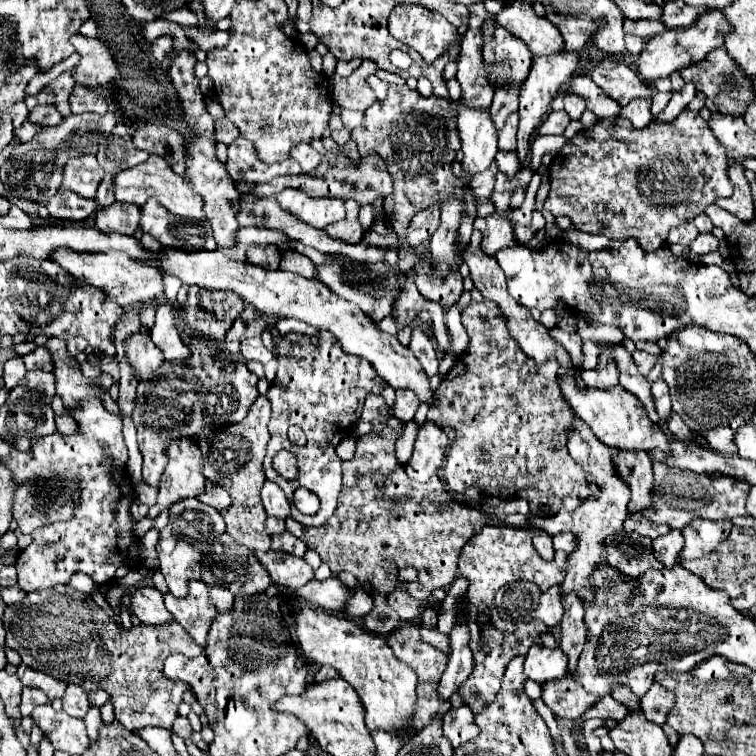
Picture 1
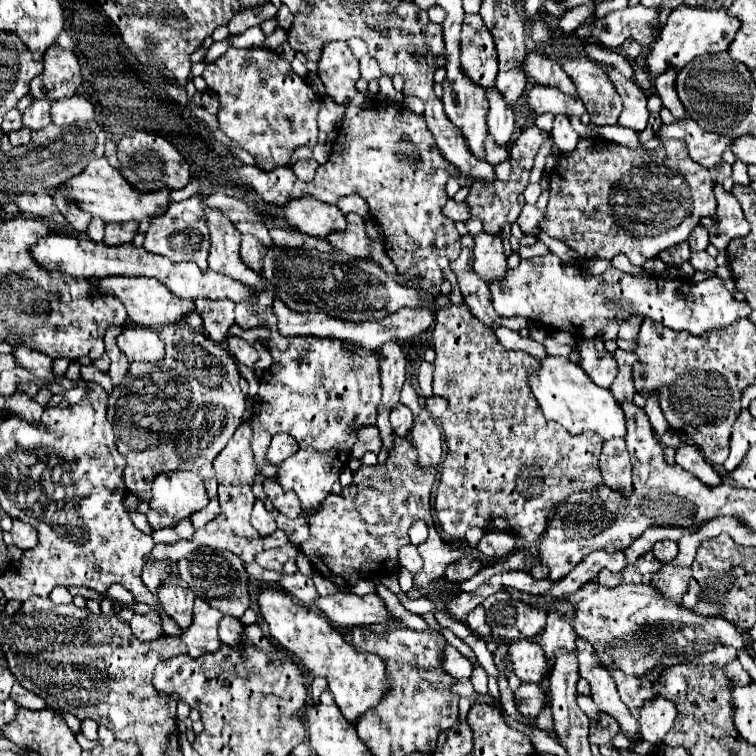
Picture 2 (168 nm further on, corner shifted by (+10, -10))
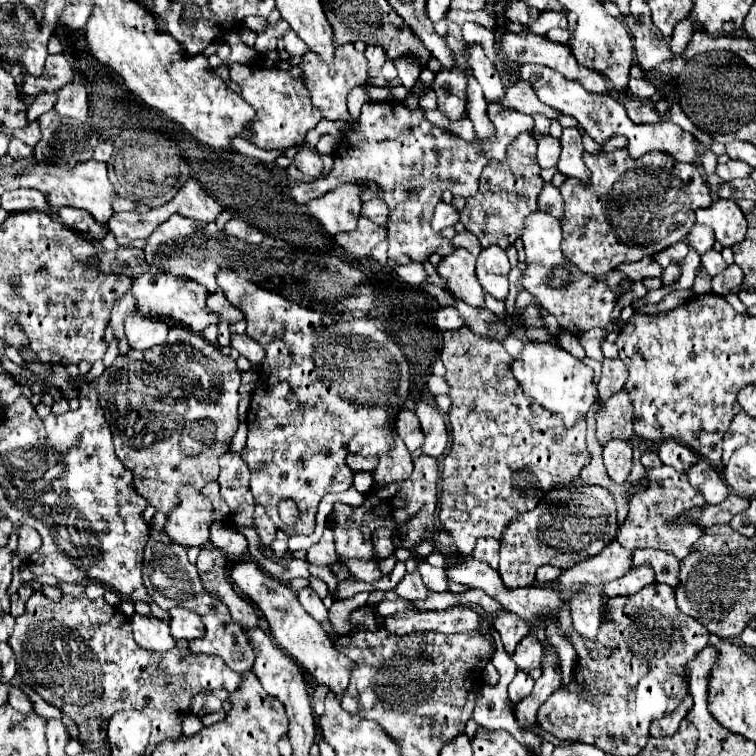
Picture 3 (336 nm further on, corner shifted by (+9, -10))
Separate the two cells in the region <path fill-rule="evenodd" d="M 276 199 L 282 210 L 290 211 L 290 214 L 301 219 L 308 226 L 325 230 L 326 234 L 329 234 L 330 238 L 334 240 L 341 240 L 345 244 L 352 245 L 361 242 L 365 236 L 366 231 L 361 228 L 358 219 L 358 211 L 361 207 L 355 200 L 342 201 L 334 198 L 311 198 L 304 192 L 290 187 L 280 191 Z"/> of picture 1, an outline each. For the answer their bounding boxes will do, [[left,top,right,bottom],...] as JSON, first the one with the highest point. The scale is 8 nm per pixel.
[[276,187,344,229],[323,199,366,244]]

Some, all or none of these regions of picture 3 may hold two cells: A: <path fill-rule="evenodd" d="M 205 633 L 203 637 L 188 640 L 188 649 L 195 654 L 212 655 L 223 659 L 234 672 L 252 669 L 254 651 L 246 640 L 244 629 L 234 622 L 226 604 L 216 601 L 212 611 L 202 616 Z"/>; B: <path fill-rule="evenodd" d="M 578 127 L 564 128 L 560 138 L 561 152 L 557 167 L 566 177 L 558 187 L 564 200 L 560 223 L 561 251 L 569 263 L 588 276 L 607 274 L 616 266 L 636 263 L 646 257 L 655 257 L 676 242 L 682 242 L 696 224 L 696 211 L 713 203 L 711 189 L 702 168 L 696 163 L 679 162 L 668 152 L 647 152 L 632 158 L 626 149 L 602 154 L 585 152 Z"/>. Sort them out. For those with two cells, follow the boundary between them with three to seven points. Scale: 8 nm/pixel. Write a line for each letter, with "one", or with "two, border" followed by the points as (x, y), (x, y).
A: one
B: two, border (584, 151), (582, 159), (589, 171), (589, 176), (584, 180), (575, 177), (566, 178)

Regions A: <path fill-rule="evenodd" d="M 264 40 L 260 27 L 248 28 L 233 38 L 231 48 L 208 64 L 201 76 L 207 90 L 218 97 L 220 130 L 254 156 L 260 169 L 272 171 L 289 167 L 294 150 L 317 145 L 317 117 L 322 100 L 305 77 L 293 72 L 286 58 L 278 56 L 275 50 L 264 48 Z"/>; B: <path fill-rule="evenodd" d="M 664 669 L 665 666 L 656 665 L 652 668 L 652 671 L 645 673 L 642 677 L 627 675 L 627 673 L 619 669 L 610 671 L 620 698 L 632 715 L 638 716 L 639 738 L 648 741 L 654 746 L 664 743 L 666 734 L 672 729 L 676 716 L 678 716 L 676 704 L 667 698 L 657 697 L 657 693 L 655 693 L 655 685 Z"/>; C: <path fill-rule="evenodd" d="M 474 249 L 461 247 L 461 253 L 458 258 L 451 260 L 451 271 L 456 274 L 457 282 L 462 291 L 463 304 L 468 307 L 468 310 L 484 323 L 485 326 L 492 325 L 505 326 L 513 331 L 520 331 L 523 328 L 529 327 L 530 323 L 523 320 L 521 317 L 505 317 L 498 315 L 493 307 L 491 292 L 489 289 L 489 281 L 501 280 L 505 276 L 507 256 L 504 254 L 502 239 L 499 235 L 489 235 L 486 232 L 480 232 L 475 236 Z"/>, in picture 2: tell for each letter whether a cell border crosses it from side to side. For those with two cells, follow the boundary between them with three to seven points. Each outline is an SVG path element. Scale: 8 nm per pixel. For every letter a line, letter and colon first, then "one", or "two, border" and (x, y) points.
A: two, border (231, 47), (247, 48), (263, 47)
B: two, border (657, 697), (647, 700), (640, 708), (638, 715)
C: two, border (473, 250), (472, 270), (487, 282)

